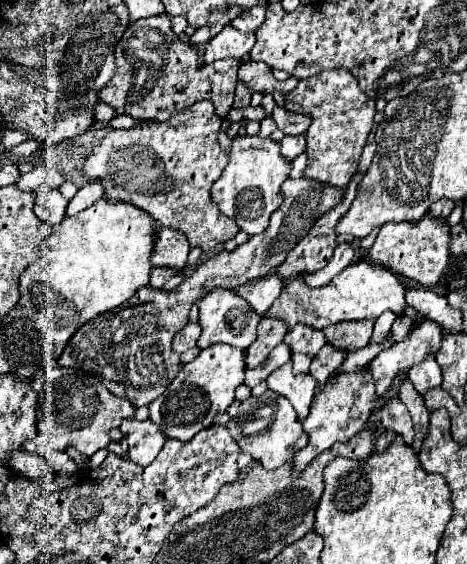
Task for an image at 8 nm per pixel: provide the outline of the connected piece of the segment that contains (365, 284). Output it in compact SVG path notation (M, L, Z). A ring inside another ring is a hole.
M360 261L348 265L328 285L318 289L308 287L300 277L288 281L284 291L280 293L280 299L272 303L266 317L284 319L288 323L288 329L292 329L298 323L310 325L314 329L324 329L328 325L336 325L342 321L378 319L384 311L402 315L404 309L408 307L404 295L406 295L406 285L400 283L400 279L392 271L384 269L382 265Z

